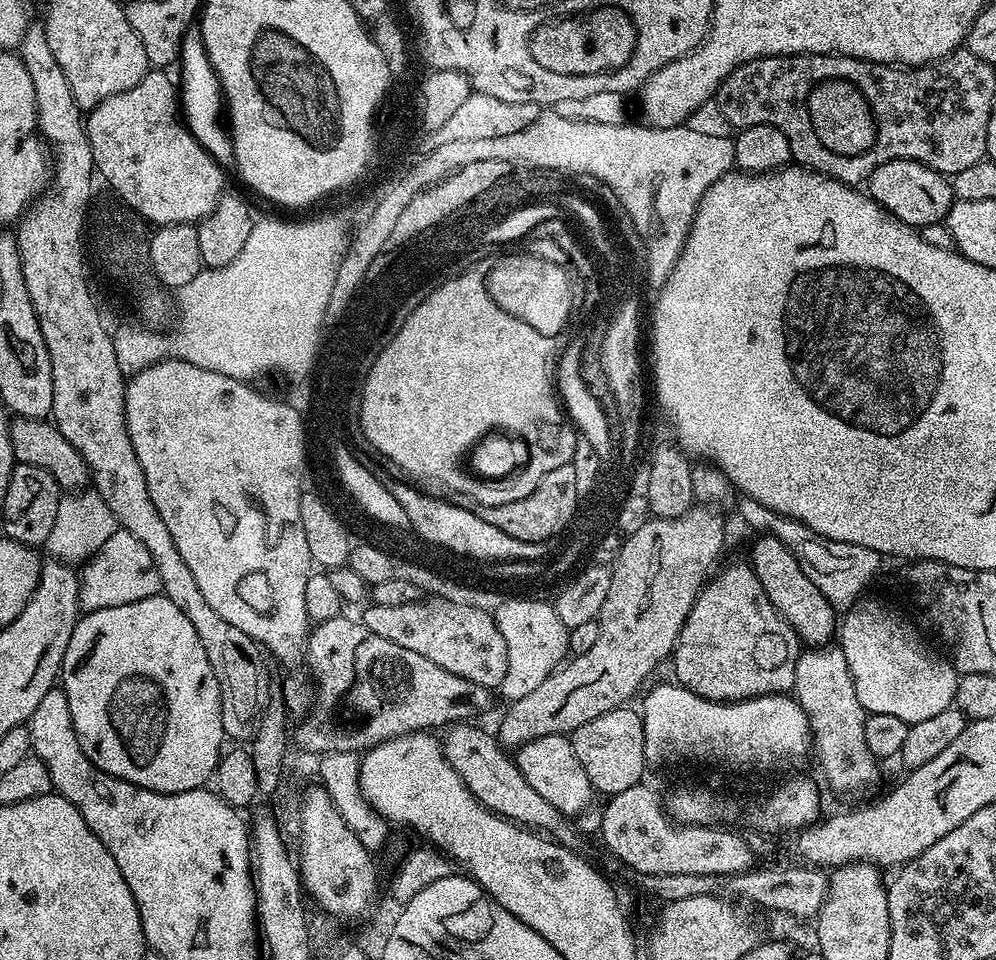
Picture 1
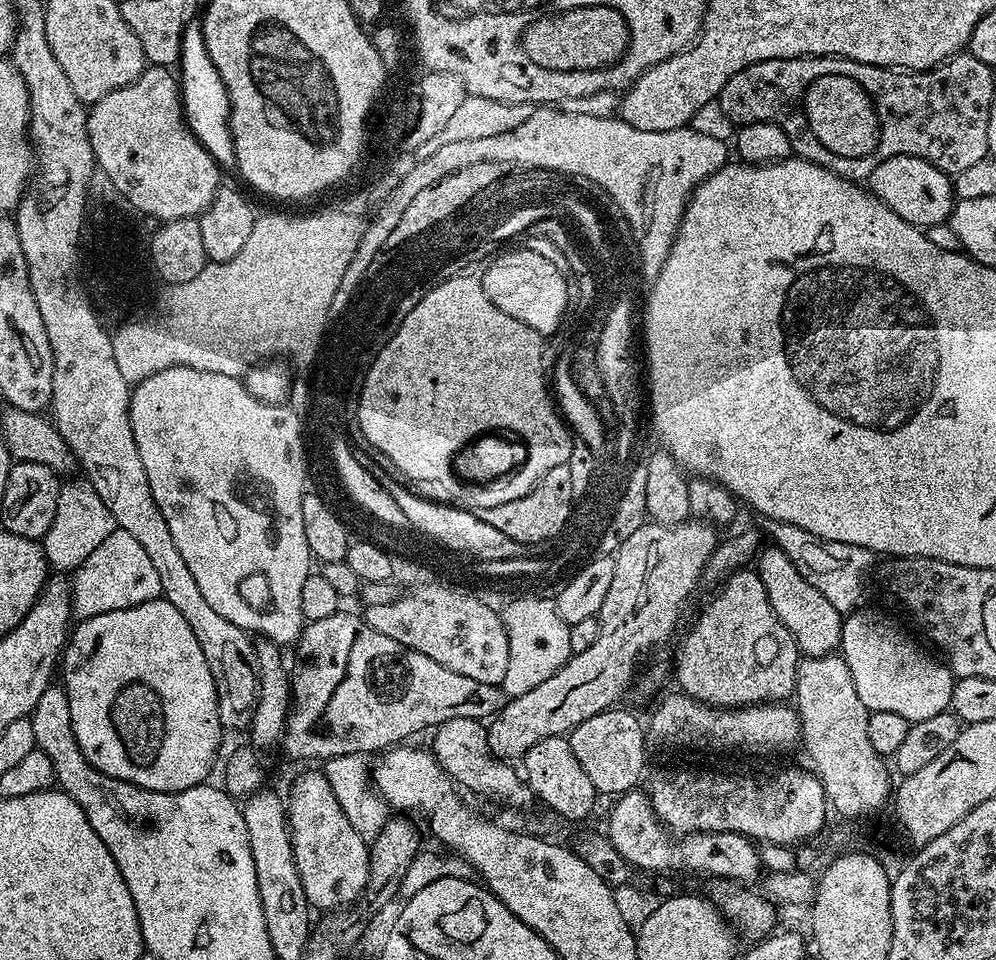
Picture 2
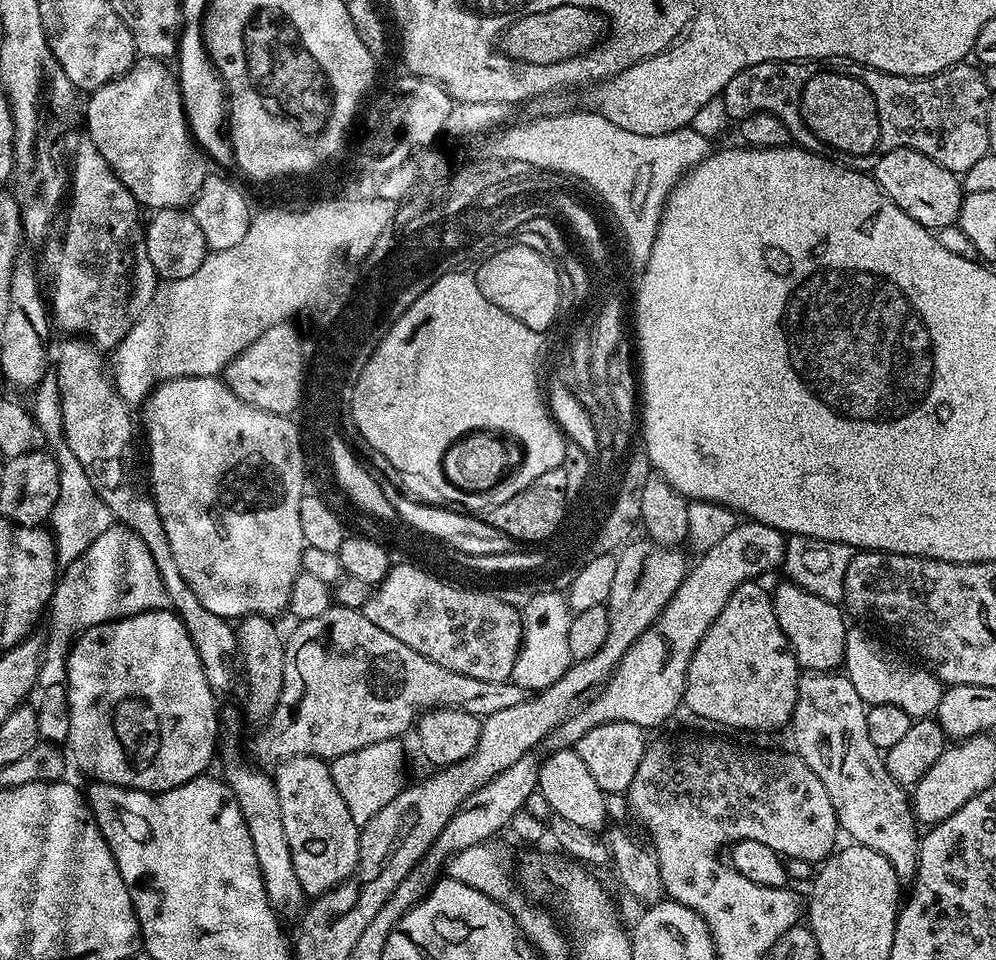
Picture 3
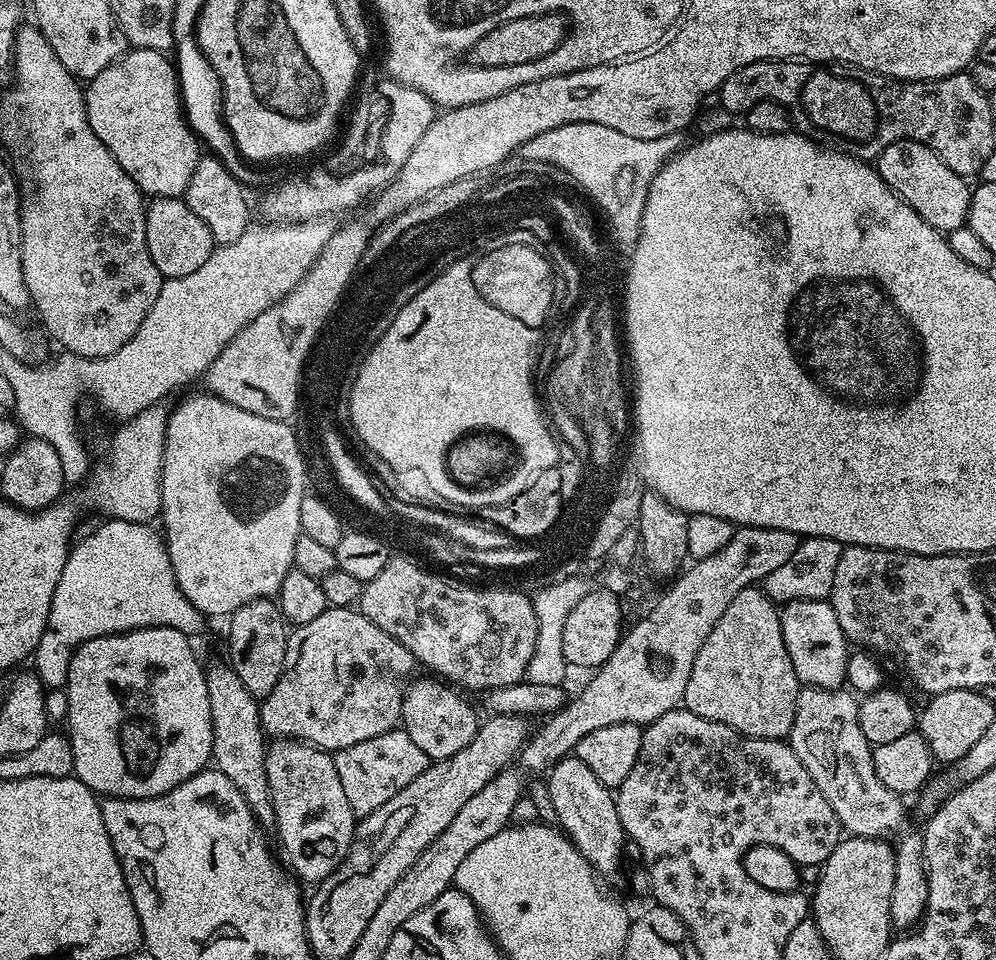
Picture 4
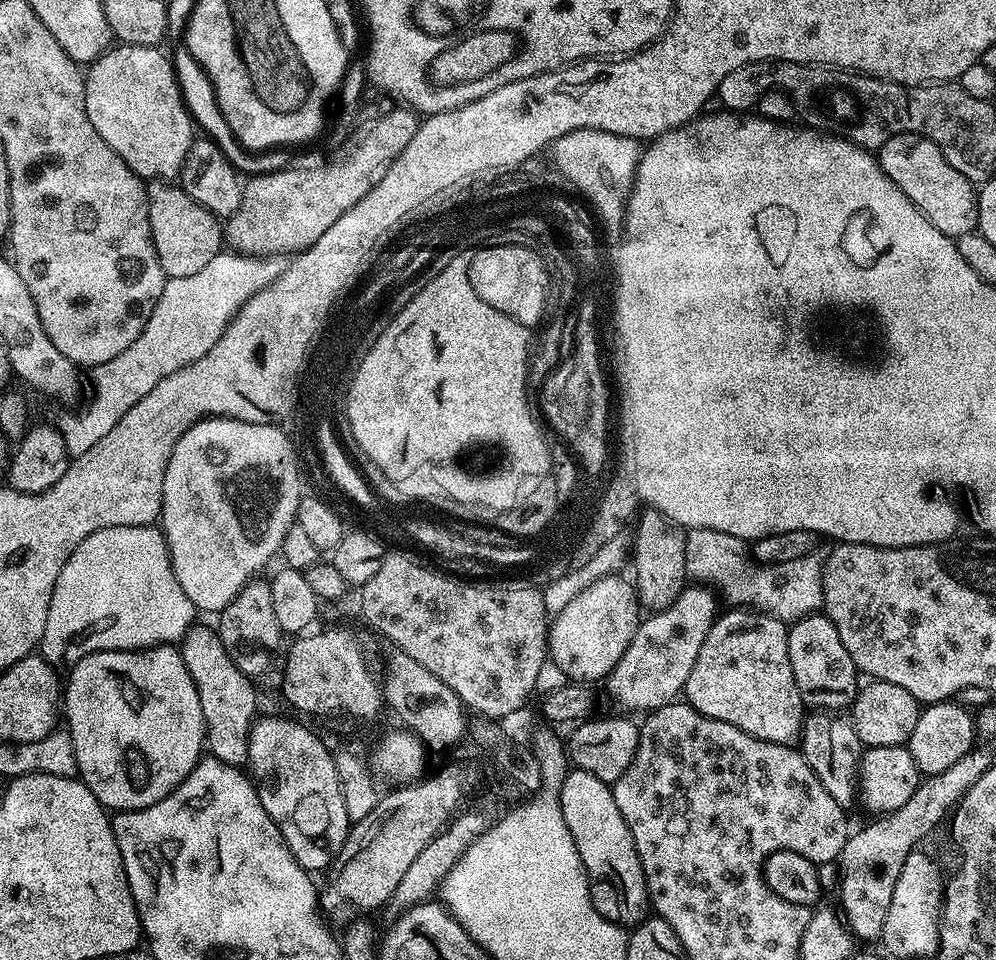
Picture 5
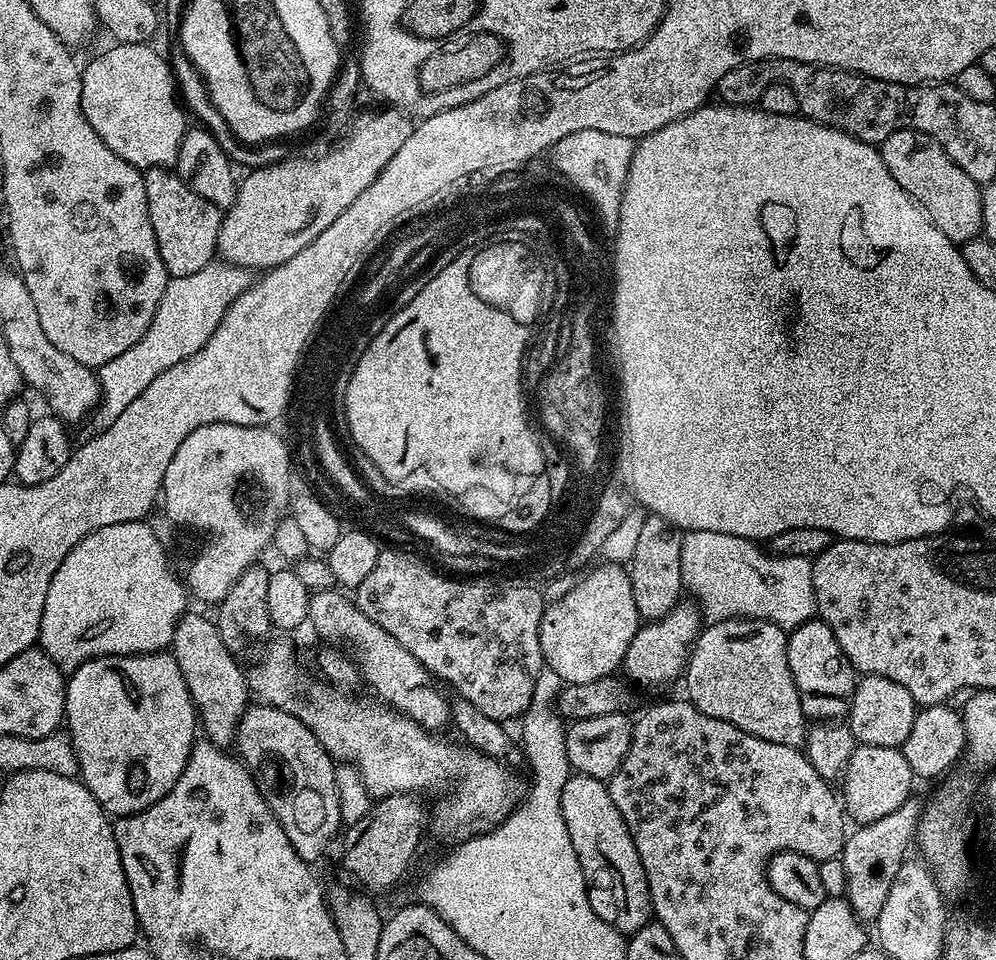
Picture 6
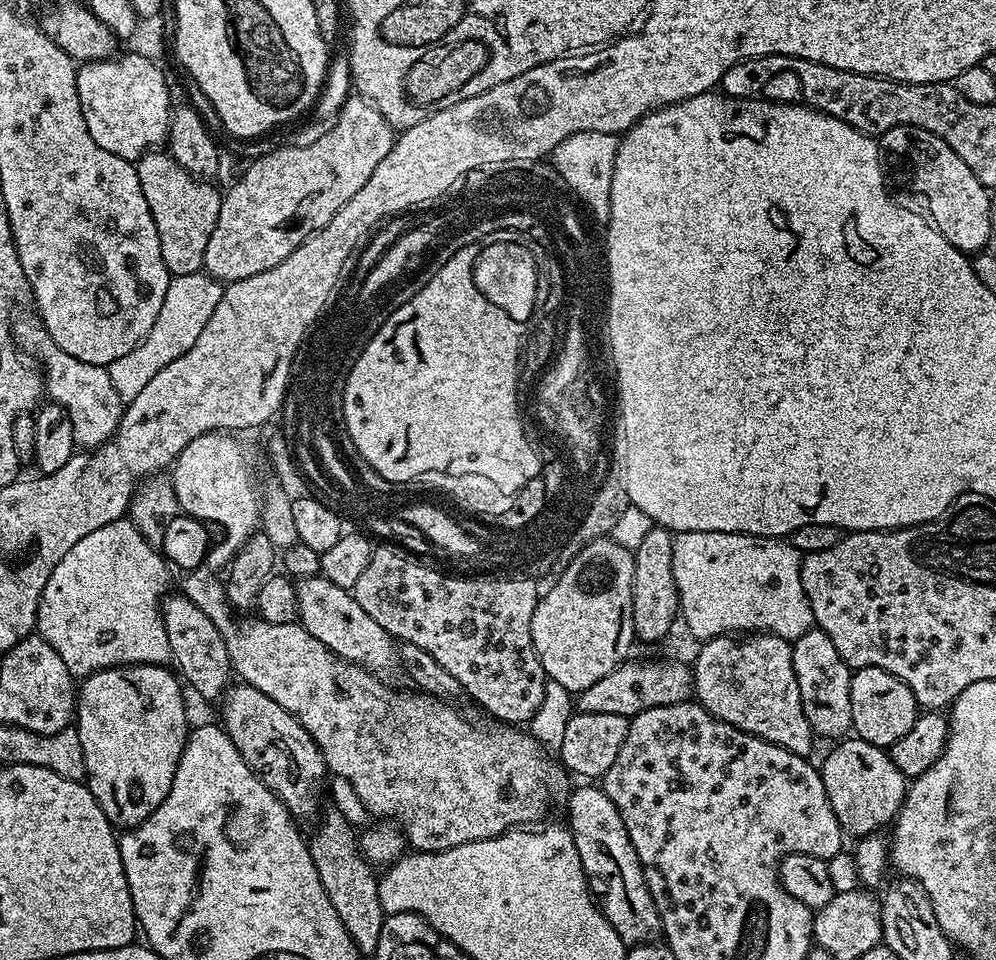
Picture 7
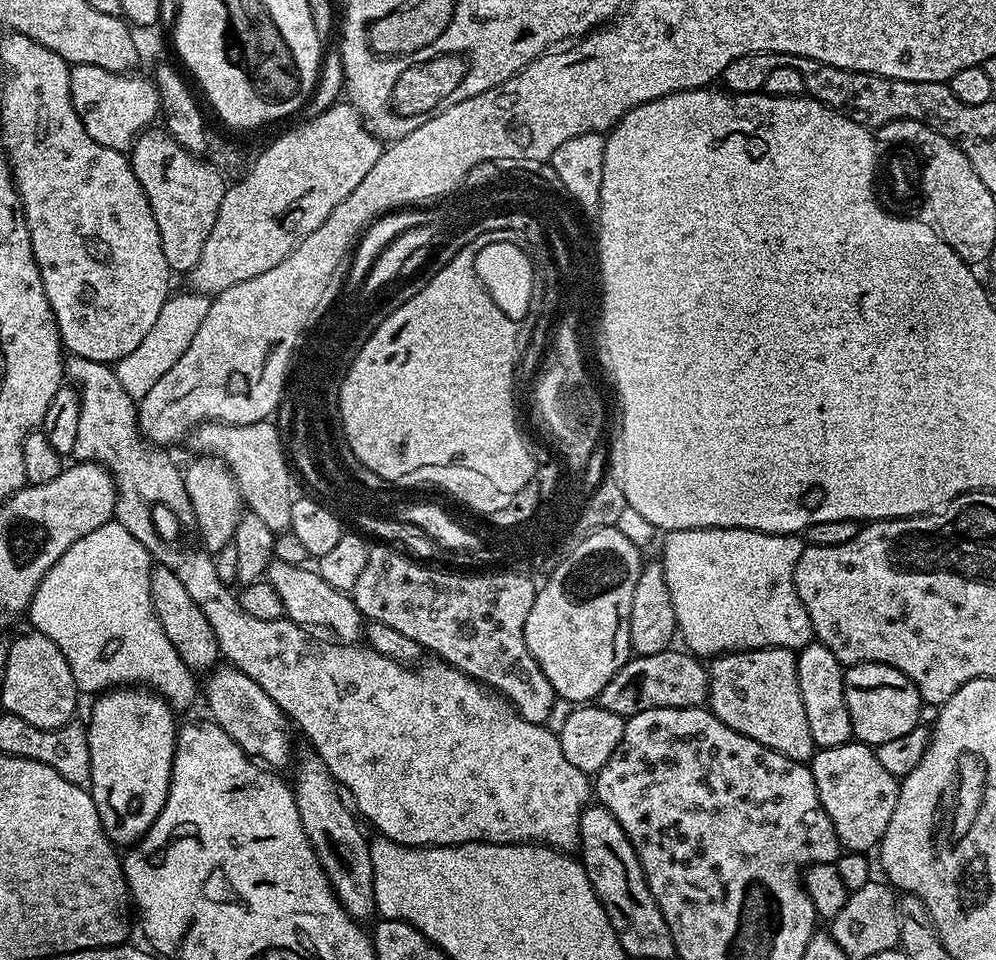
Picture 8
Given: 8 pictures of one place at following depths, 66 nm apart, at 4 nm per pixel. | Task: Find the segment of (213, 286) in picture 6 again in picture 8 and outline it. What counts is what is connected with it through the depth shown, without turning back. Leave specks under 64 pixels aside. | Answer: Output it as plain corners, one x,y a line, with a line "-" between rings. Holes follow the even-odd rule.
195,290
187,291
180,292
177,296
176,293
169,295
150,334
146,334
146,338
138,342
135,350
130,350
126,358
116,361
114,365
118,382
122,382
126,394
130,394
137,402
150,394
154,382
158,382
158,378
162,378
162,374
166,374
166,370
170,370
170,366
174,366
174,362
178,362
178,358
186,354
186,346
190,346
194,334
198,334
198,326
202,326
202,318
206,318
209,297

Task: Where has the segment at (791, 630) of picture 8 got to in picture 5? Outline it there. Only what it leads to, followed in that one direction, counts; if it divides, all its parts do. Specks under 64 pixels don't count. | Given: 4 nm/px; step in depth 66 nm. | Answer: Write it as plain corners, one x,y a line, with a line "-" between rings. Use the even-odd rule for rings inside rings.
693,528
688,532
686,542
686,570
689,577
698,576
700,580
726,580
724,592
736,606
751,606
753,609
767,612
770,616
777,616
785,622
795,622
801,616
811,616
819,613
824,607
824,561
819,551
806,554
805,557
796,558
790,562
781,564
751,564
744,566
745,541
734,538
730,534
722,534
718,530
710,528

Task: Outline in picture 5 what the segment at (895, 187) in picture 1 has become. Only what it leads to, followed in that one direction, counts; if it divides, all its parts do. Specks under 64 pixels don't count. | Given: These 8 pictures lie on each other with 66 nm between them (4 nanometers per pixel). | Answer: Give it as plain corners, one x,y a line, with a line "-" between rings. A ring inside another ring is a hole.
898,134
887,140
878,150
881,170
888,175
890,182
922,210
922,214
942,234
953,238
962,234
977,231
978,206
976,205
977,189
965,176
958,174
946,158
942,158
942,150
930,138
918,134

